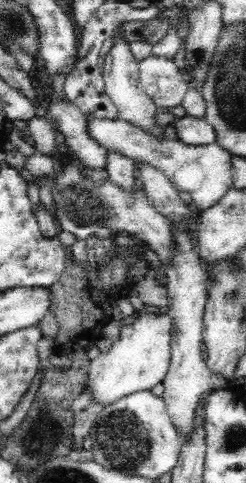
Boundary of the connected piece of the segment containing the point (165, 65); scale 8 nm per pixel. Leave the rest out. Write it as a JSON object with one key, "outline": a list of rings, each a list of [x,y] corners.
{"outline":[[[151,54],[138,64],[141,85],[157,107],[171,108],[182,105],[189,86],[173,59]]]}

